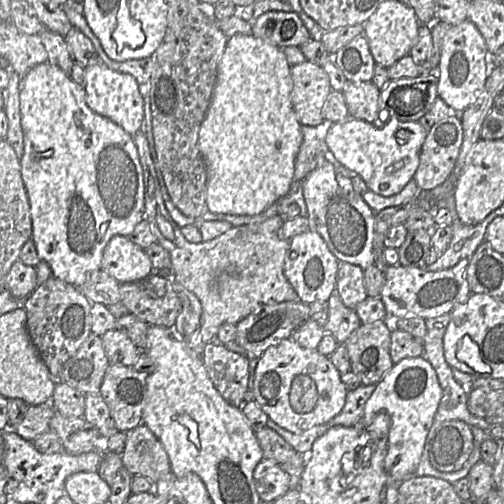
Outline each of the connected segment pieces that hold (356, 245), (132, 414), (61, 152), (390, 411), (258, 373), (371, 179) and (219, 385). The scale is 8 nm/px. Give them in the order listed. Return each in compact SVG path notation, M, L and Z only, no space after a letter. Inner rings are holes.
M329 161L314 168L303 183L309 230L318 233L340 262L349 262L363 270L374 265L373 232L375 212L354 191L352 180L339 173Z
M127 366L108 367L100 395L107 404L118 431L128 432L143 423L148 375Z
M45 62L31 68L20 80L19 91L21 125L24 135L24 154L21 158L21 176L30 204L32 239L41 261L51 268L52 276L75 287L82 285L89 273L101 270L102 254L109 240L115 235L128 236L144 218L144 181L133 136L112 121L93 112L86 103L85 89L75 83L69 74Z
M420 356L404 358L394 364L376 384L375 390L366 401L360 423L363 426L369 426L380 412L385 412L389 416L390 427L384 468L394 481L401 482L405 477L414 475L441 397L442 388L435 370Z
M291 338L269 347L255 370L254 400L278 426L302 434L329 422L343 409L348 390L329 356L301 347Z
M348 117L344 121L333 122L326 133L325 142L335 159L356 172L369 190L381 196L392 196L399 193L414 177L426 135L427 132L418 121L401 122L392 119L378 128L371 122Z
M215 341L204 345L202 359L220 395L231 405L242 408L249 378L249 358Z

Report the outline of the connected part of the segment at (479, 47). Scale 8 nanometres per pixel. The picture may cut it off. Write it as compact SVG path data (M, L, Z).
M470 19L452 25L445 34L438 69L438 96L456 112L463 112L475 102L494 69L485 39Z

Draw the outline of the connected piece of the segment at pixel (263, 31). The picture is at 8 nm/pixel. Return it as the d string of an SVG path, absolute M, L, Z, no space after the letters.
M269 11L249 23L253 36L281 49L300 47L312 39L303 22L294 12Z

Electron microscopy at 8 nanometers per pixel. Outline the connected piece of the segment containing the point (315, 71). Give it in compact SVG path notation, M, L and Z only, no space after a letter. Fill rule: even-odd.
M305 61L291 66L291 102L299 123L316 127L323 121L323 107L332 88L324 69Z

